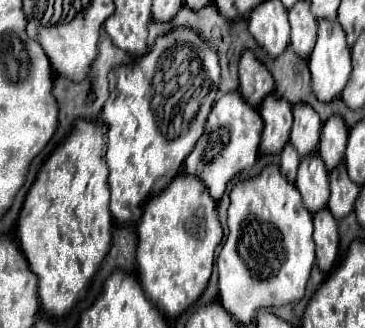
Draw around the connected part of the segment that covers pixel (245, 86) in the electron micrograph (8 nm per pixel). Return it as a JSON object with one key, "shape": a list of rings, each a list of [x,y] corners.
{"shape":[[[246,50],[240,58],[240,94],[250,106],[260,108],[262,100],[270,92],[274,92],[274,78],[270,70],[258,62],[250,50]]]}

